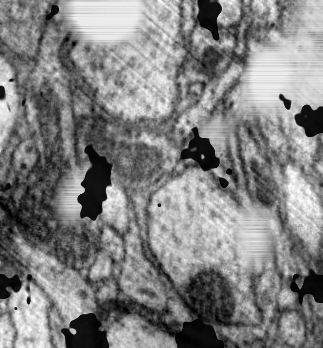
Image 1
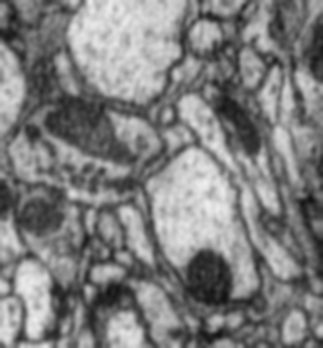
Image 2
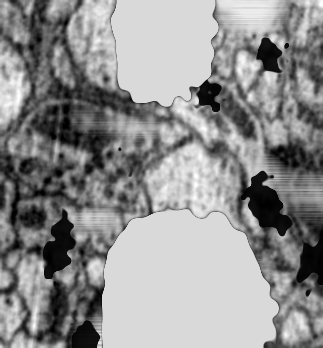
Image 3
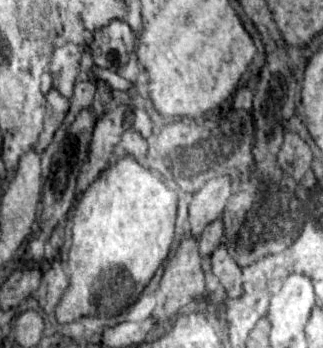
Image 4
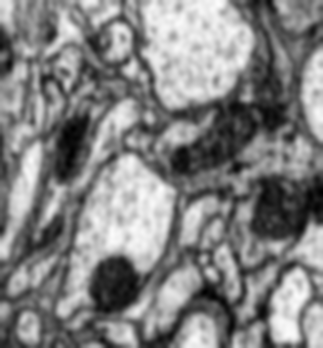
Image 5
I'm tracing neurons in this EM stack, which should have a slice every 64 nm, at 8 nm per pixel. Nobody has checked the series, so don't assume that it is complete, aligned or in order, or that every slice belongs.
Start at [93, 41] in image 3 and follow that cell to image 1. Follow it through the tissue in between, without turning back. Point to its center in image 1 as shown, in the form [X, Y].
[129, 51]

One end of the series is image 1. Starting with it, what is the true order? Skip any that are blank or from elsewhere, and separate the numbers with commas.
1, 4, 5, 2, 3

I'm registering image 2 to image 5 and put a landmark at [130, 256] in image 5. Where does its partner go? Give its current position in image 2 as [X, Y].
[192, 256]

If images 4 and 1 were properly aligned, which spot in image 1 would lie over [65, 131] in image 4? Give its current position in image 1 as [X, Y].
[257, 131]

